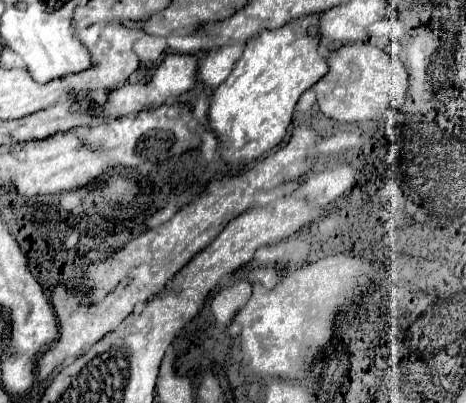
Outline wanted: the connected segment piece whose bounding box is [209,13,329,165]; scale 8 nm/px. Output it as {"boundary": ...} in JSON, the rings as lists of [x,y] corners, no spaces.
{"boundary":[[[321,13],[305,15],[303,19],[293,19],[291,23],[287,23],[287,27],[279,27],[279,31],[263,31],[263,35],[255,35],[255,39],[247,43],[231,75],[215,89],[209,107],[209,127],[215,133],[215,137],[225,143],[223,159],[229,165],[243,165],[277,147],[287,133],[293,109],[303,91],[313,87],[327,73],[329,51],[323,47],[323,39],[315,39],[315,27],[319,27],[319,15]]]}

